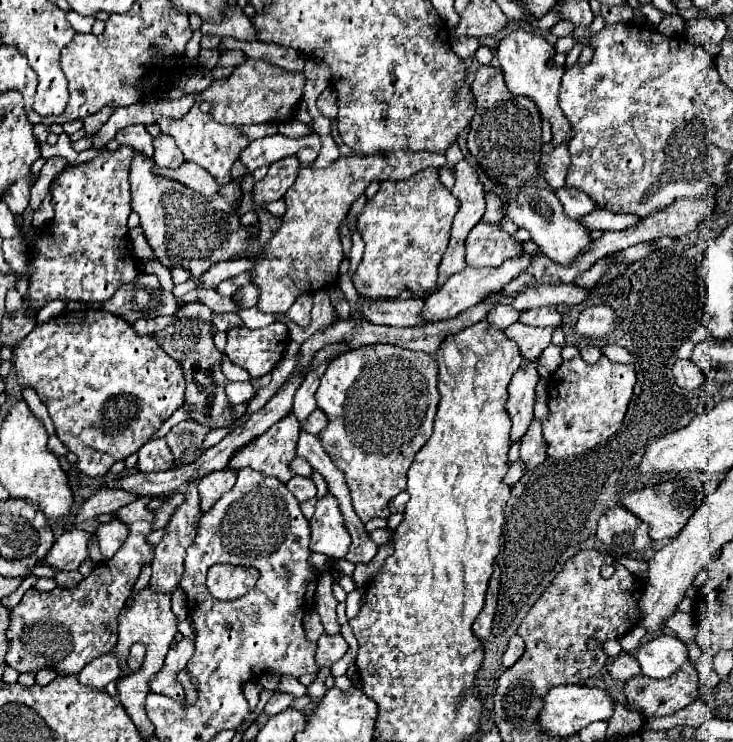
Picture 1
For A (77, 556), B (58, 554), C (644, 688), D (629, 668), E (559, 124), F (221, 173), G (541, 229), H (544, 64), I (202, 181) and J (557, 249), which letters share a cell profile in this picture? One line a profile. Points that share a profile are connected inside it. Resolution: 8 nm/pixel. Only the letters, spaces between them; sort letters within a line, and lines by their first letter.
A B
C
D
E H
F
G J
I

